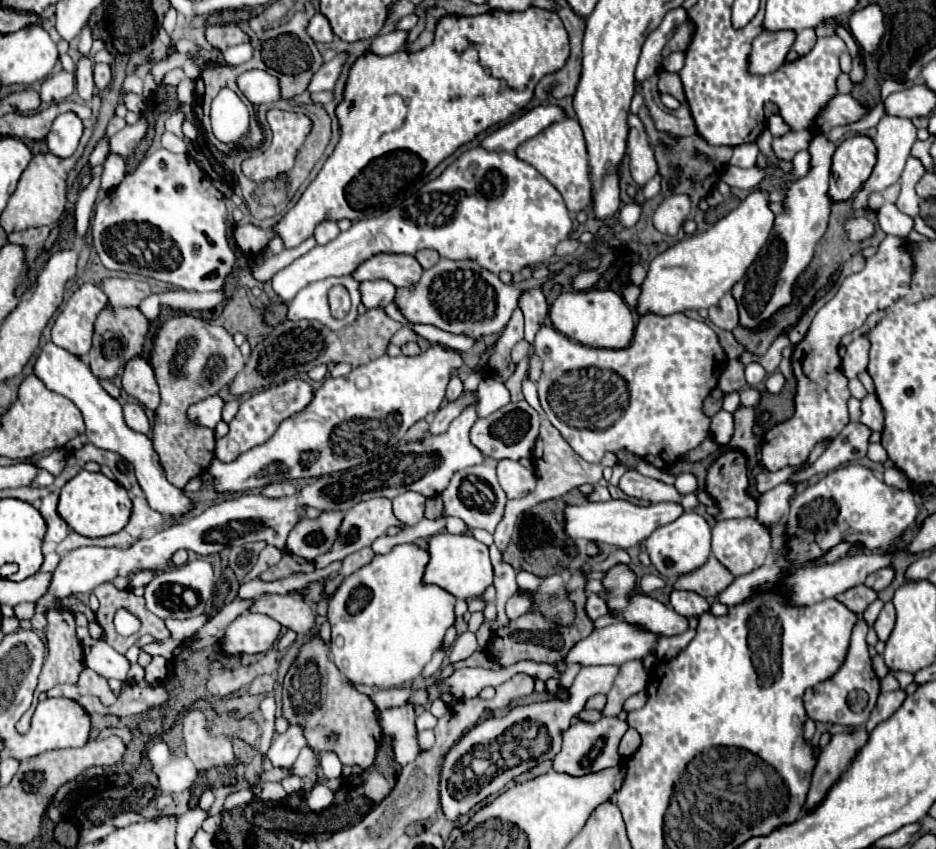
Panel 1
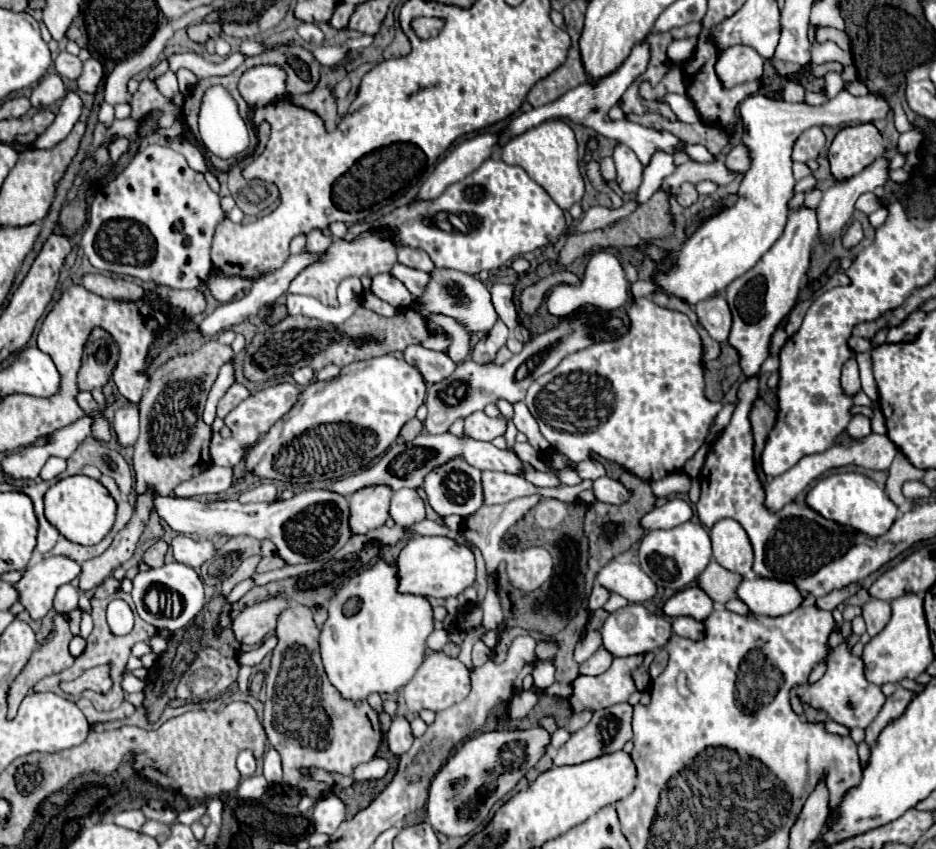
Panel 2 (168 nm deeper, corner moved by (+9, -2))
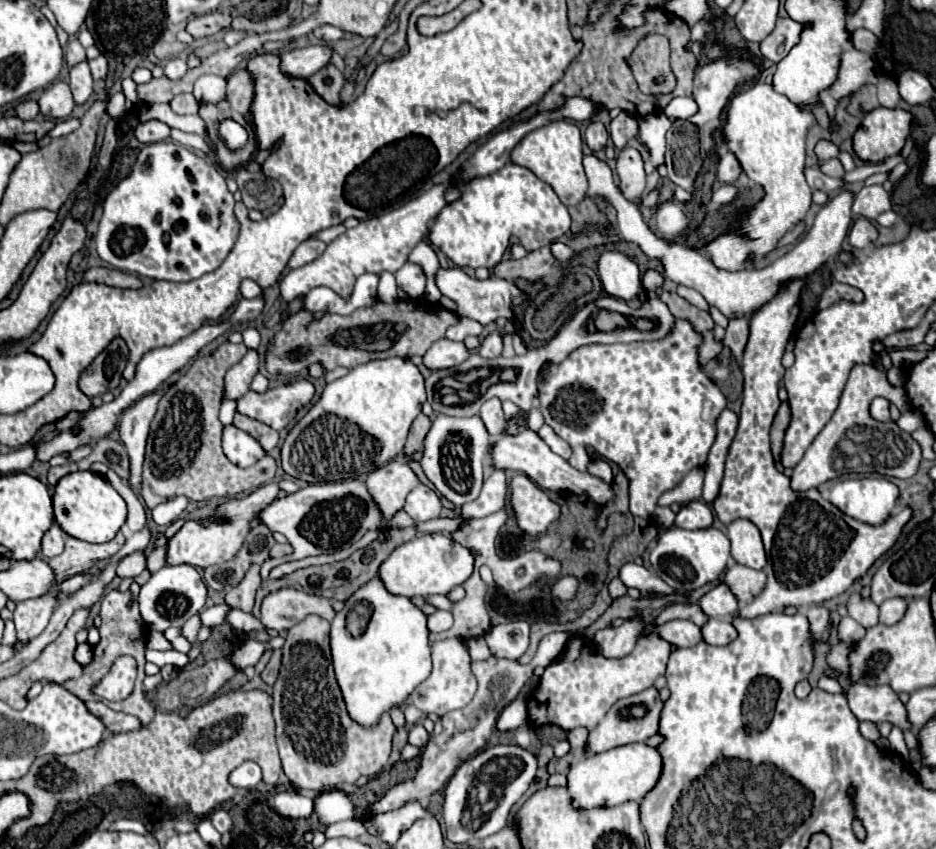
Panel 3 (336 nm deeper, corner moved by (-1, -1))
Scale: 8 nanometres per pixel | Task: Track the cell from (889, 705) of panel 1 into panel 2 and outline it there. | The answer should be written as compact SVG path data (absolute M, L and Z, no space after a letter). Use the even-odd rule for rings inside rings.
M898 687L890 697L886 697L880 713L878 713L878 715L874 717L874 721L866 727L866 739L864 739L864 741L866 741L870 747L876 743L876 735L878 735L890 721L894 721L896 717L900 717L900 715L904 713L904 709L906 709L906 705L910 703L912 697L914 697L914 693L908 691L908 689L902 689L902 687Z

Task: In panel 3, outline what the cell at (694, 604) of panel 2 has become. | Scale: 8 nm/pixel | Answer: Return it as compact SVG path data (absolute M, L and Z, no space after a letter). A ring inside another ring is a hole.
M718 584L700 598L700 608L712 618L730 618L738 610L738 600L726 584Z

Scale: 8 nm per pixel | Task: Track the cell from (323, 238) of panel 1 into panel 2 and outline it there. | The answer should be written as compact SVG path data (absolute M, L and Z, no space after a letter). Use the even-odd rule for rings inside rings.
M320 229L310 231L306 237L308 237L308 241L306 241L306 251L310 251L310 253L326 251L326 249L332 245L332 241L334 241L332 235L324 235Z

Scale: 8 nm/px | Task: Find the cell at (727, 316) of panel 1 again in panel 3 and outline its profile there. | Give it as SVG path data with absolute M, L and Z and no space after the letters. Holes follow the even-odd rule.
M736 318L730 320L728 328L726 328L726 336L724 336L724 346L728 346L736 358L738 364L742 364L742 354L748 342L748 334L750 334L750 326L744 318Z

